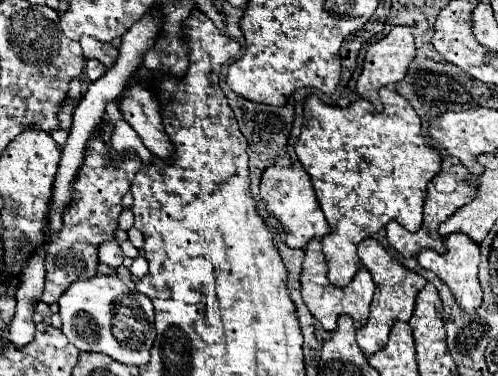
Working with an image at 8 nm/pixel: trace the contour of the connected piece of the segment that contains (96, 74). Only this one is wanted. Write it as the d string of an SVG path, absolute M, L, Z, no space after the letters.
M88 60L88 64L86 64L86 76L88 76L90 82L102 78L104 72L106 72L106 68L104 68L102 62L98 62L98 60Z

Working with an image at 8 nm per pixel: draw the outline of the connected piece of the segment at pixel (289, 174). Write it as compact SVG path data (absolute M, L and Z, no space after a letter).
M270 166L262 174L260 182L260 194L266 204L266 212L278 218L286 232L286 244L290 248L306 248L306 244L312 238L322 238L324 234L330 232L330 226L318 206L310 176L306 174L304 168L284 168L284 166Z

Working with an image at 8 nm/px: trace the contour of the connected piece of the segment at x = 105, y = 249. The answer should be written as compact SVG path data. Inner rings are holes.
M112 240L112 242L104 242L104 244L100 246L100 262L108 264L108 266L112 266L112 268L122 266L122 262L124 262L124 254L122 254L120 244L118 244L116 240Z

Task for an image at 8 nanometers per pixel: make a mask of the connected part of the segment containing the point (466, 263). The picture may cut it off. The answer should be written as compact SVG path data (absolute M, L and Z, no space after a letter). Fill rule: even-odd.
M450 234L446 240L444 240L444 246L446 246L446 254L438 254L434 250L422 250L416 260L422 268L426 270L432 270L454 294L456 302L460 304L460 308L464 308L468 314L474 314L480 304L482 304L482 288L480 288L480 282L478 282L478 260L480 260L480 248L478 244L466 236L466 234Z

